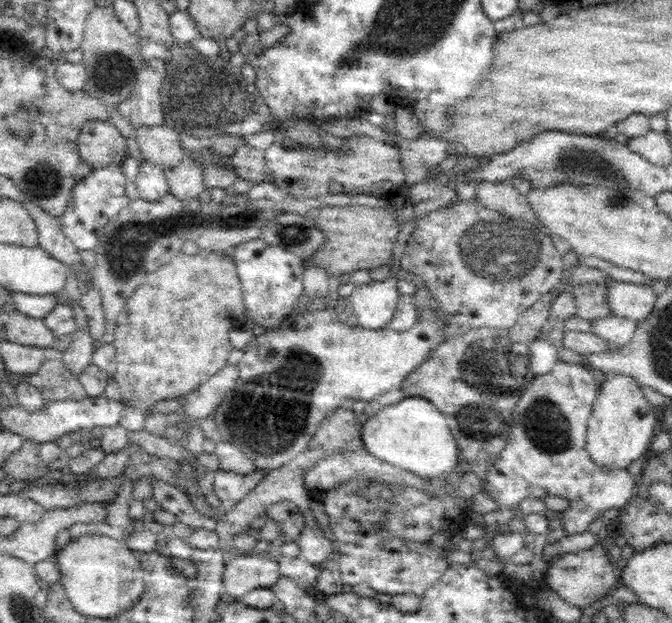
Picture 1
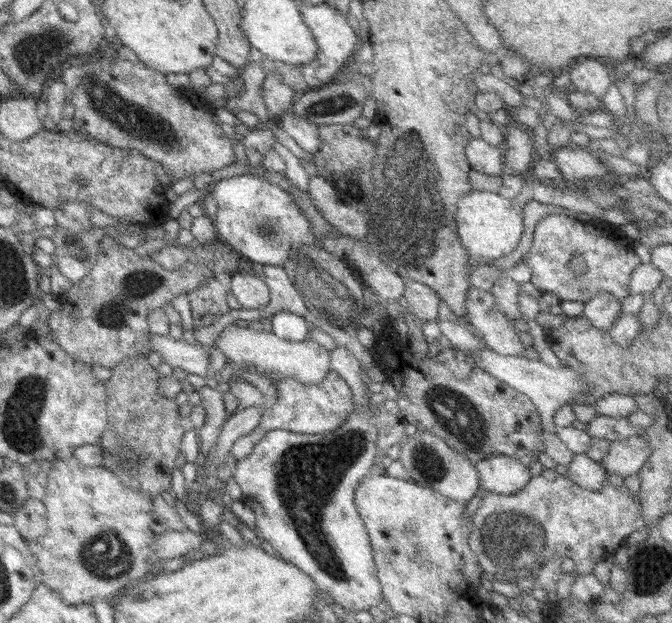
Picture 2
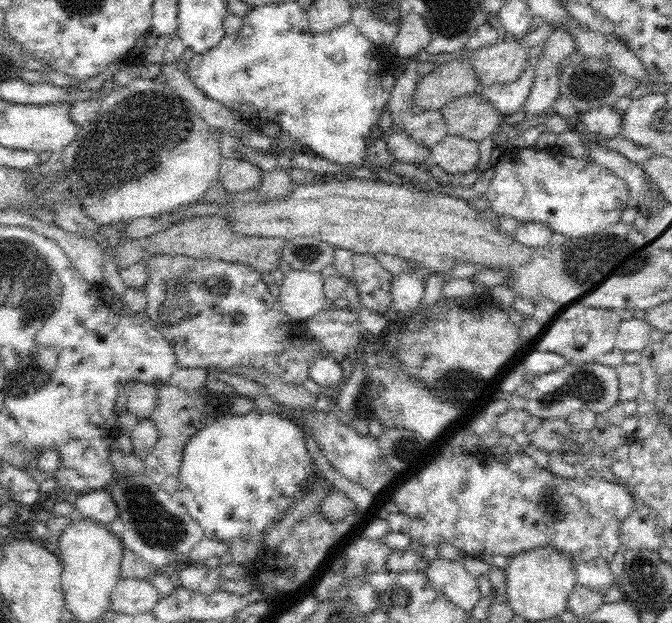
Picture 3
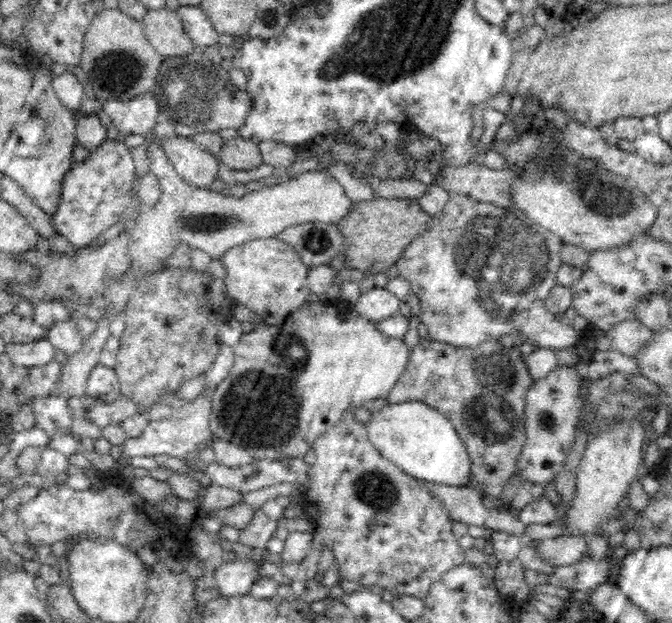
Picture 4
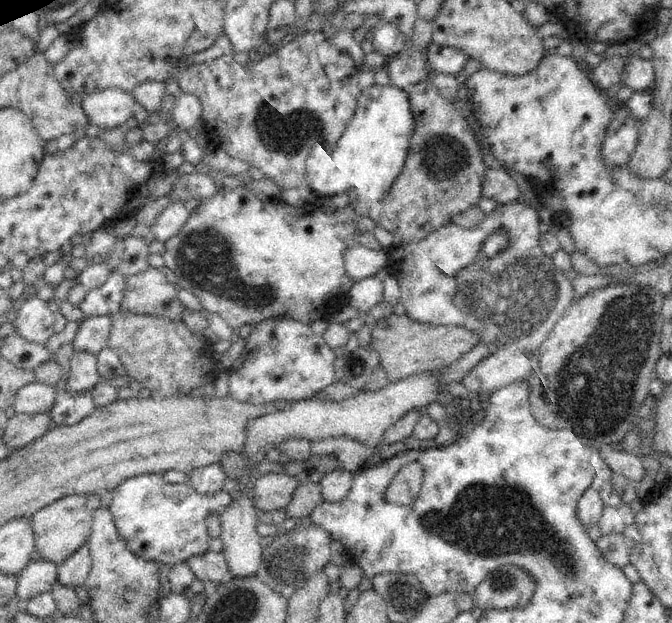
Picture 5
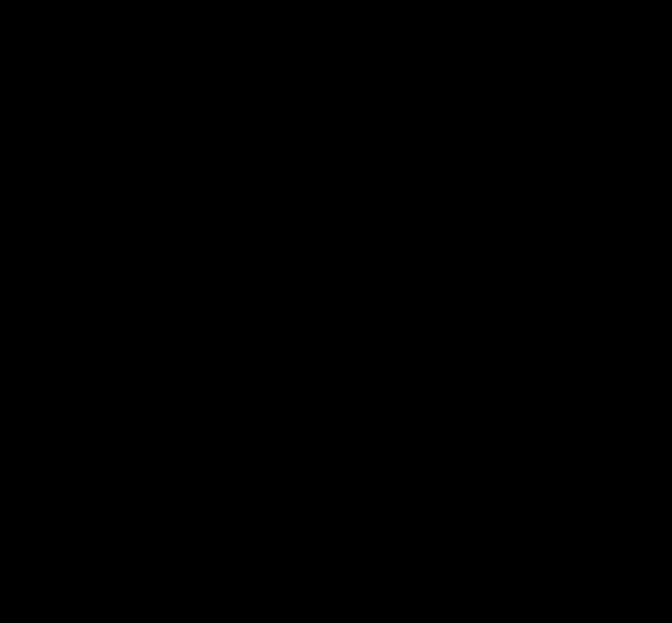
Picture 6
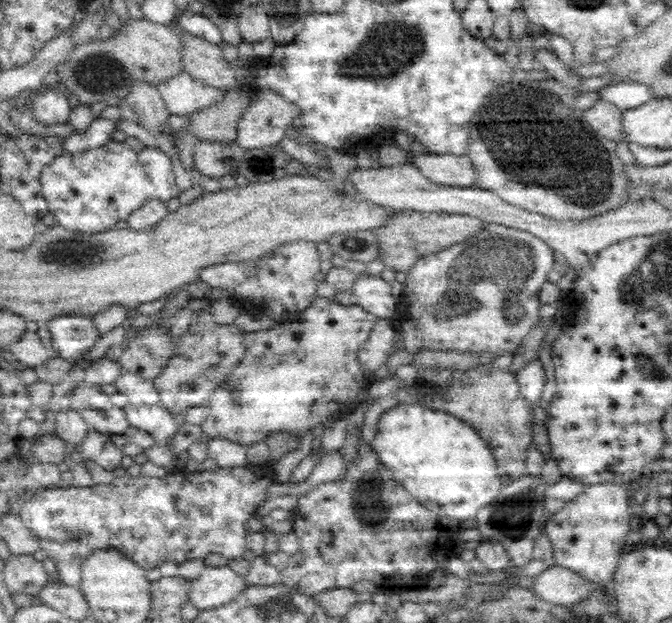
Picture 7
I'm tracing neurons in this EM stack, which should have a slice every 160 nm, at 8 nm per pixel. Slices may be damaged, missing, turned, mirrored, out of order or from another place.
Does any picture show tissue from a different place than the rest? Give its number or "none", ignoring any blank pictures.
2

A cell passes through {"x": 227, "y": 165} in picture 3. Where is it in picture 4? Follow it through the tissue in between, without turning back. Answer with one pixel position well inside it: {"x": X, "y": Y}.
{"x": 490, "y": 186}

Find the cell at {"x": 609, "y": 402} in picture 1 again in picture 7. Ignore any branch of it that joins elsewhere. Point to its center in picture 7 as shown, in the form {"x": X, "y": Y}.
{"x": 587, "y": 537}

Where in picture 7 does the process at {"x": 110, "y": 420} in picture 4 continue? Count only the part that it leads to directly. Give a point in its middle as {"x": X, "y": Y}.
{"x": 156, "y": 419}

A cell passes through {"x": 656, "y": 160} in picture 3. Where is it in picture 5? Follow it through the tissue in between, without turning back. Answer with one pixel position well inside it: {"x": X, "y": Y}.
{"x": 39, "y": 576}

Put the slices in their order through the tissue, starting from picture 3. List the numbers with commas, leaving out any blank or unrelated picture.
3, 7, 5, 4, 1

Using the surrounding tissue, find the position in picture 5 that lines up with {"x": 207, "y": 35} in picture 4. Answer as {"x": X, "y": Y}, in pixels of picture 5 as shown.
{"x": 330, "y": 607}

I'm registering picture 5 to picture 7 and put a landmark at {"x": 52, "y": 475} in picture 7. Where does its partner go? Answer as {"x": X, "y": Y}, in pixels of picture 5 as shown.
{"x": 1, "y": 276}

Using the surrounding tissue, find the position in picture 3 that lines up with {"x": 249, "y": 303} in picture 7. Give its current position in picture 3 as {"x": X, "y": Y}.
{"x": 432, "y": 314}

